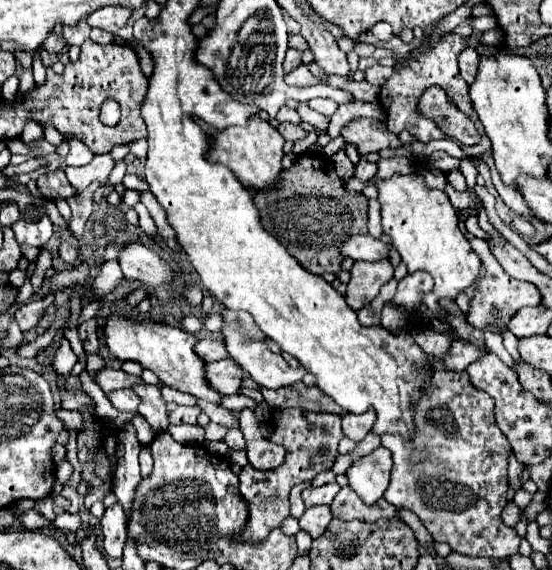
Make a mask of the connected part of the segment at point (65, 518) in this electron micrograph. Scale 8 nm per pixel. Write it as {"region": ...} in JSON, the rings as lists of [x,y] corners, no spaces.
{"region":[[[68,511],[62,512],[57,515],[53,521],[53,524],[60,528],[76,532],[82,527],[82,521],[78,514],[72,514]]]}

